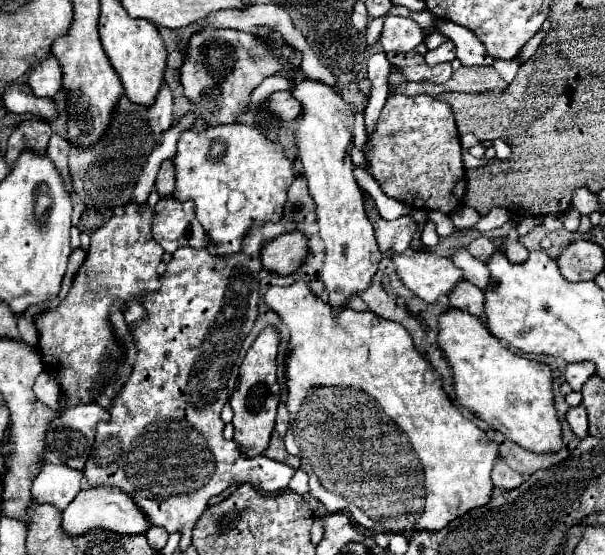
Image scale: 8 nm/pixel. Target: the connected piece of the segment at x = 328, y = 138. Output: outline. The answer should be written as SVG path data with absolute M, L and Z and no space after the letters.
M259 29L255 39L269 45L271 55L279 55L281 73L291 81L289 93L299 99L303 113L295 117L295 143L299 151L299 159L303 163L305 179L309 183L309 193L317 203L317 225L319 235L325 243L325 265L323 265L323 283L329 295L329 303L335 311L345 307L349 295L365 291L371 283L371 277L377 271L381 261L379 245L375 243L375 231L369 223L363 209L363 191L353 175L351 161L351 143L353 143L353 127L355 127L355 105L345 101L335 87L325 85L323 81L307 79L299 67L291 63L291 57L281 53L283 47L295 51L283 37L273 31Z

